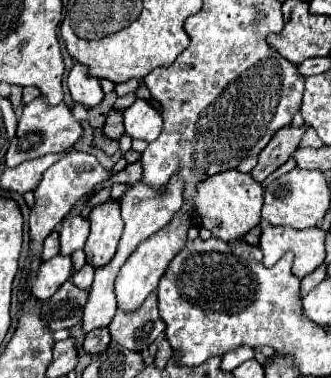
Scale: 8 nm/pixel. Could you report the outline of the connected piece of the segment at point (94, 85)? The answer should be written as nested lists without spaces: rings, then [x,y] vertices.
[[[74,64],[68,74],[68,90],[72,94],[74,102],[80,102],[86,108],[92,108],[100,104],[104,92],[100,88],[100,80],[88,74],[88,68],[84,64]]]

